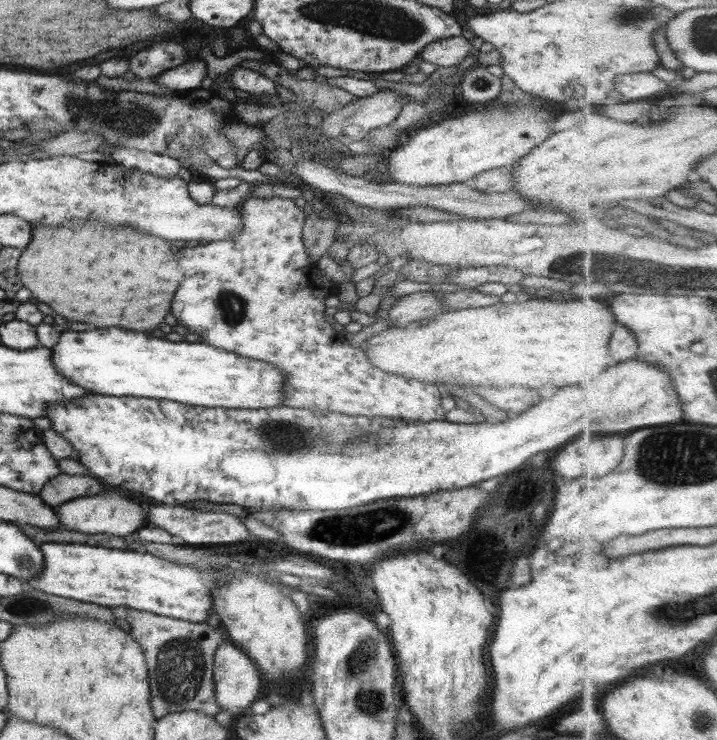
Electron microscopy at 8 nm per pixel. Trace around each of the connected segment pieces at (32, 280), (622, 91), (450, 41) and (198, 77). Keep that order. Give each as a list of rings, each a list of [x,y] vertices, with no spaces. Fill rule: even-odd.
[[[66,222],[62,228],[32,224],[32,240],[21,252],[17,273],[23,286],[34,298],[48,304],[56,314],[72,320],[86,322],[94,328],[128,328],[140,332],[152,332],[170,314],[170,304],[174,292],[184,280],[184,270],[180,270],[174,260],[171,243],[150,234],[140,234],[132,228],[112,228],[98,222]]]
[[[636,72],[634,74],[624,74],[616,78],[616,87],[619,90],[619,98],[625,100],[642,100],[650,96],[658,96],[662,92],[672,90],[668,81],[658,78],[656,74],[650,72]]]
[[[462,35],[428,43],[420,52],[422,60],[448,68],[459,65],[472,51],[472,43]]]
[[[186,61],[182,65],[168,69],[154,78],[160,83],[175,91],[187,91],[200,88],[202,80],[206,78],[208,68],[205,61]]]

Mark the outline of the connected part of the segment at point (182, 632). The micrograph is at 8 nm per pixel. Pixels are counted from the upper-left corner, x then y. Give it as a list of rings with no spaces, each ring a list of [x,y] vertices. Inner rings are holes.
[[[125,609],[126,622],[132,626],[132,638],[140,642],[150,680],[150,704],[157,719],[174,712],[198,710],[215,716],[221,708],[216,702],[214,690],[214,655],[226,638],[221,626],[211,628],[207,622],[188,622],[180,618],[168,618],[144,610]]]

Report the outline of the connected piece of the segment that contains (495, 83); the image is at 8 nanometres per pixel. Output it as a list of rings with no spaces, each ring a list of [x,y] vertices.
[[[478,67],[467,71],[462,76],[460,94],[470,104],[484,104],[494,100],[501,93],[501,78],[488,72],[486,67]]]

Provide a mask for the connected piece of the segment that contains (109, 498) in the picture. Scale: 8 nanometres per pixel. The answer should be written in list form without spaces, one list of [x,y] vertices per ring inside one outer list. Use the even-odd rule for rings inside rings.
[[[103,490],[100,494],[72,499],[70,502],[55,508],[60,524],[68,530],[76,530],[86,534],[112,534],[112,536],[128,536],[148,525],[146,522],[147,504],[141,499],[135,500],[121,496],[112,490]]]

